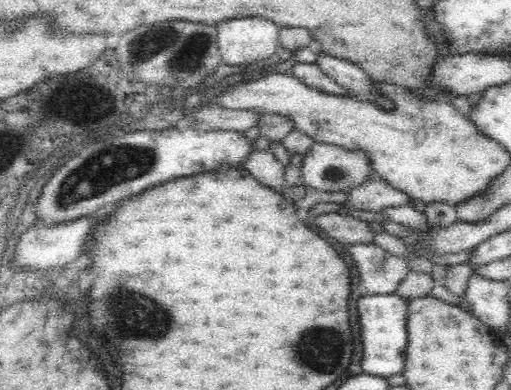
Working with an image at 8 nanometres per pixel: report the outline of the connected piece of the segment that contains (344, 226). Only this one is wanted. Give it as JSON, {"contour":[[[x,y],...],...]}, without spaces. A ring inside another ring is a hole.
{"contour":[[[322,213],[314,216],[314,225],[326,236],[343,244],[372,243],[374,231],[366,222],[355,219],[347,213]]]}

